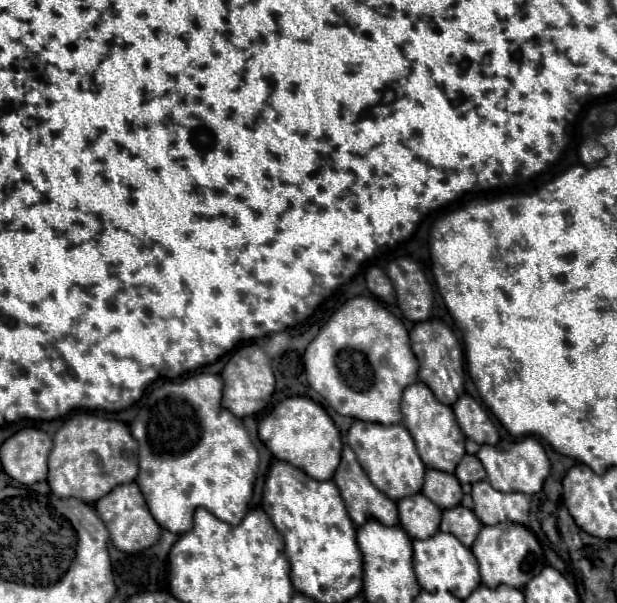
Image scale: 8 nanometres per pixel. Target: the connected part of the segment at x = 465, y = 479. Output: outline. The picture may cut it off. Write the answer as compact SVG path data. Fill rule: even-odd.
M464 455L454 473L462 483L476 483L486 479L486 469L476 455Z

